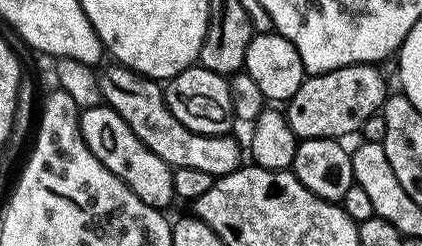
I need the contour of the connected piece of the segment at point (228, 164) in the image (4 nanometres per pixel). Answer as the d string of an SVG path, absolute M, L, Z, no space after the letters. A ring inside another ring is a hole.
M110 64L106 71L101 71L98 83L105 105L118 113L139 140L172 168L201 168L215 178L222 178L243 165L244 146L234 139L233 133L197 134L180 124L166 107L163 87L157 81L144 78L121 64Z

